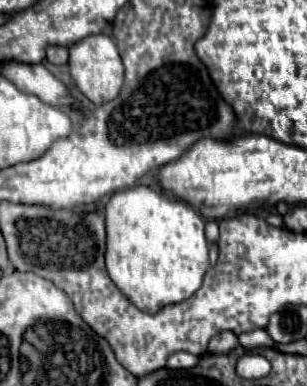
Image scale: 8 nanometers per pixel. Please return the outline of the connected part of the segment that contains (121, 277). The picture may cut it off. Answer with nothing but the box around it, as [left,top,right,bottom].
[105,185,209,313]

